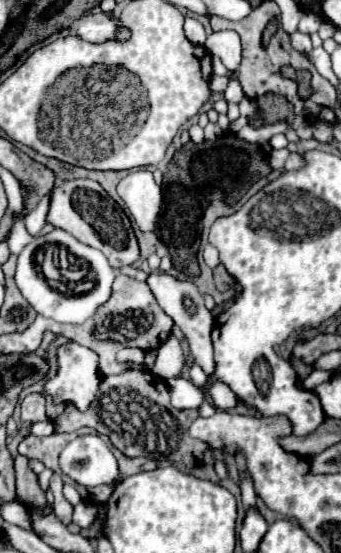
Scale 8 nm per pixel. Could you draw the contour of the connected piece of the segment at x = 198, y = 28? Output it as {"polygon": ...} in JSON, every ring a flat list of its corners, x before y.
{"polygon":[[185,17,185,35,189,37,189,41,193,41,195,45,203,45,205,43,205,29,203,25,195,19,195,17]]}

